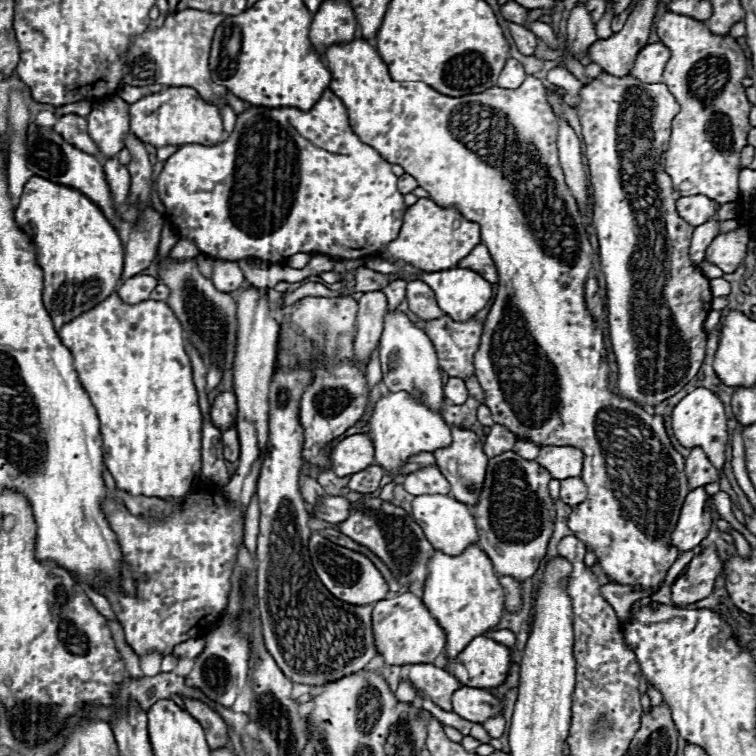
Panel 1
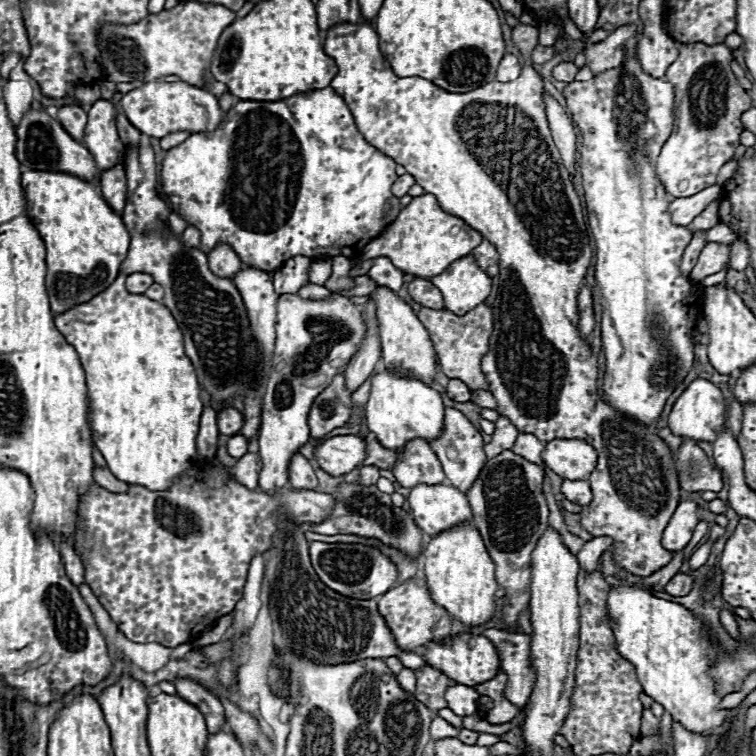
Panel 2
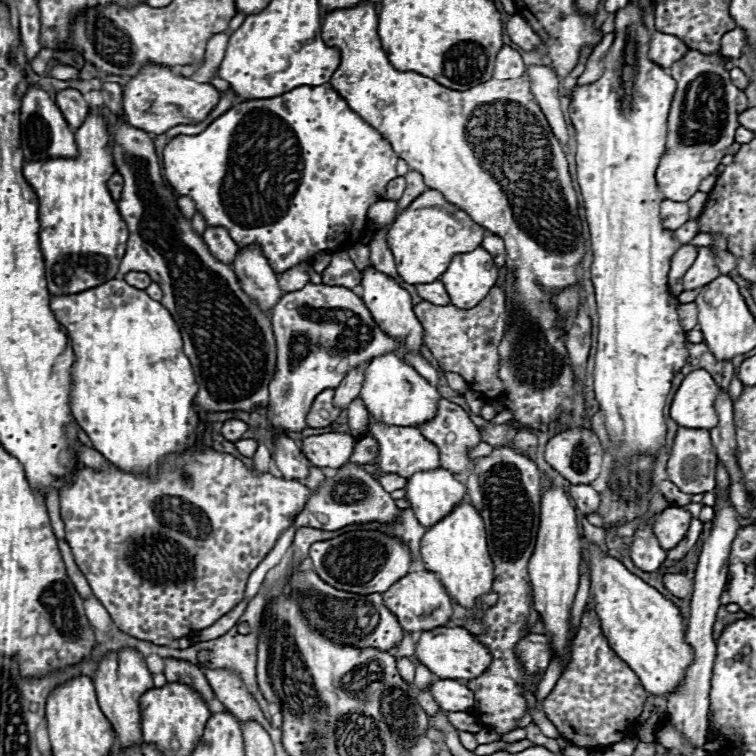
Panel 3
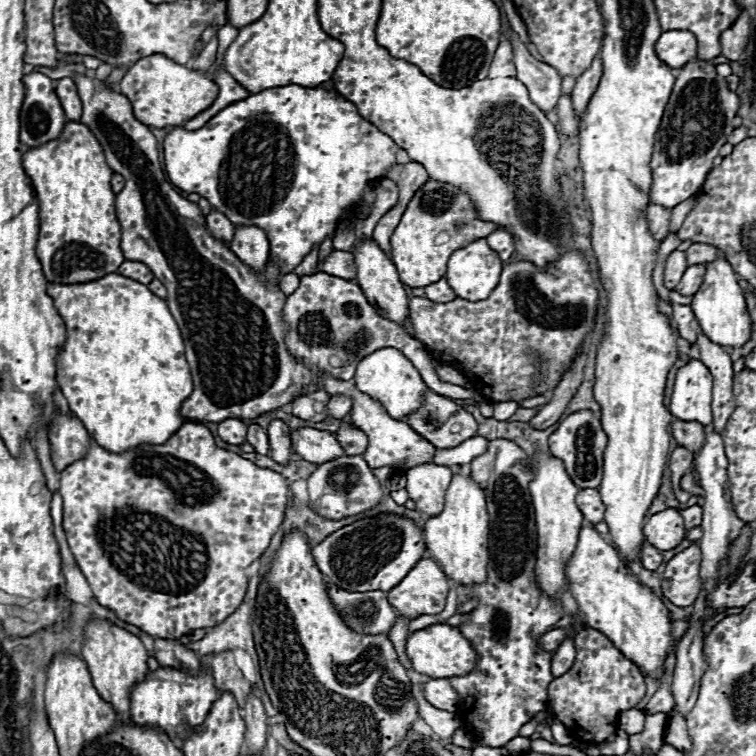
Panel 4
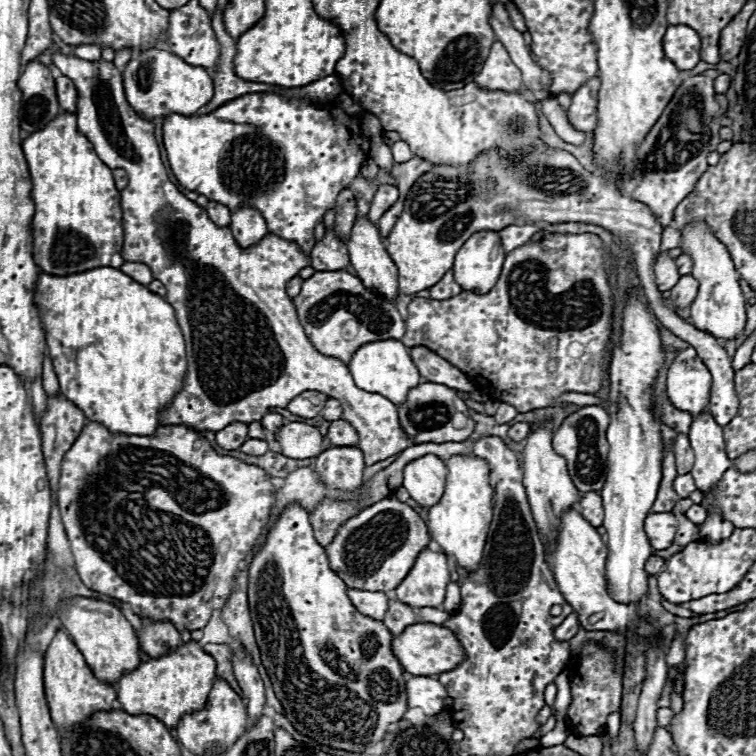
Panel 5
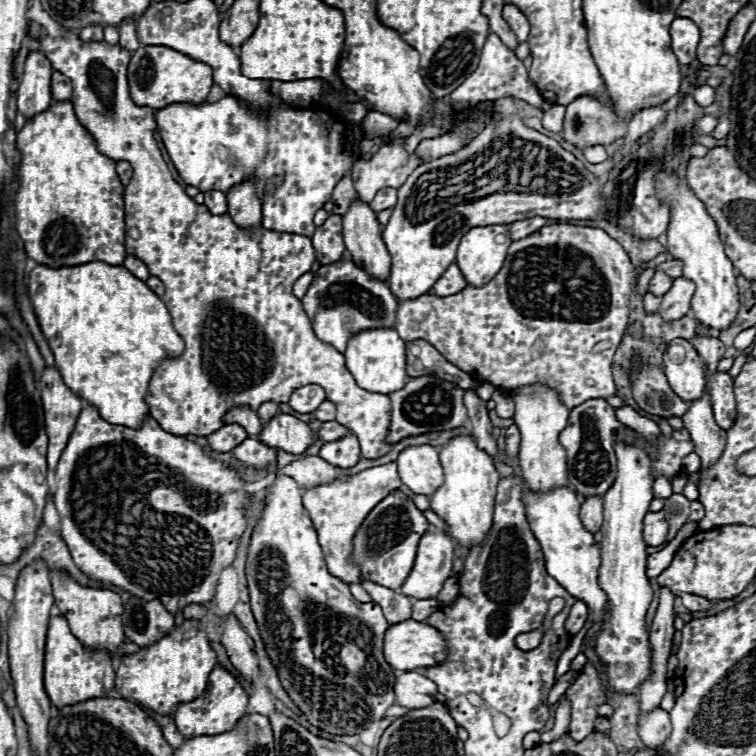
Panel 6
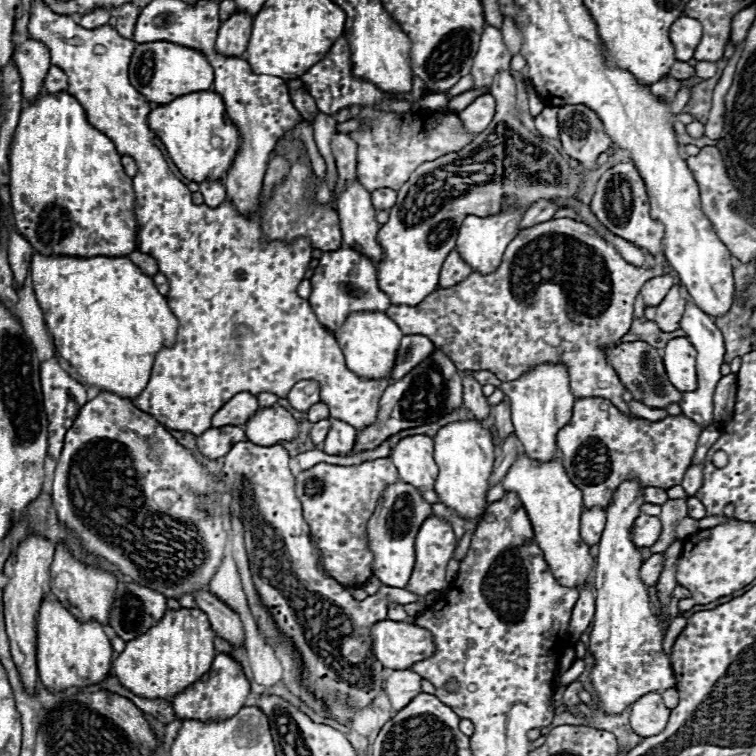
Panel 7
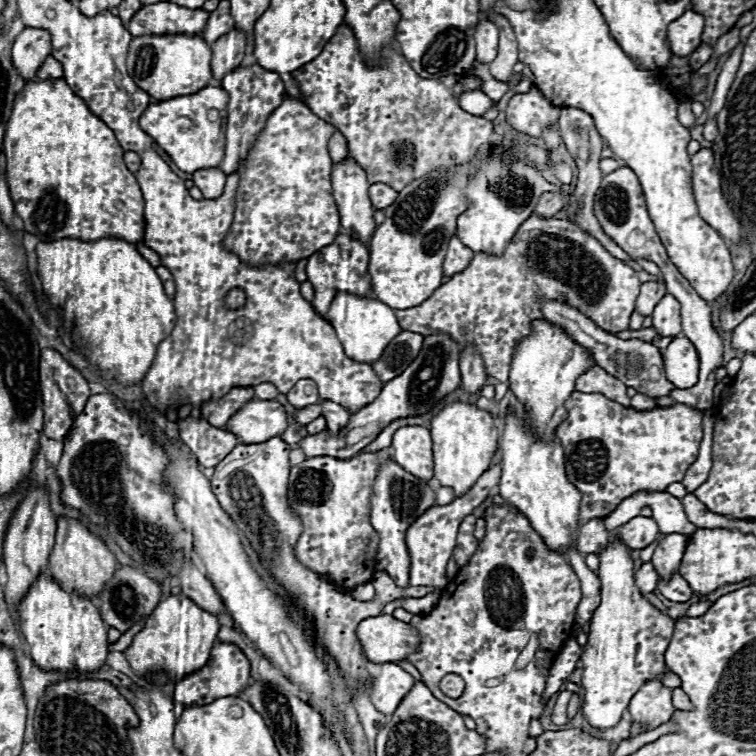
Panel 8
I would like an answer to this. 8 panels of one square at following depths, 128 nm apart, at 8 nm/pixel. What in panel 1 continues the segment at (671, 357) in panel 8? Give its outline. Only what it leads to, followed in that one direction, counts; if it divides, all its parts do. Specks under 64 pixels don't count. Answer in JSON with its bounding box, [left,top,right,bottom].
[672,388,728,470]

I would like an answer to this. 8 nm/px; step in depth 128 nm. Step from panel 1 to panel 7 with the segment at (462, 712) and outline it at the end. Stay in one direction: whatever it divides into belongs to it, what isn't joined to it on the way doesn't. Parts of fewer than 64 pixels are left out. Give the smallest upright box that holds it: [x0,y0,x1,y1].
[384,670,422,710]

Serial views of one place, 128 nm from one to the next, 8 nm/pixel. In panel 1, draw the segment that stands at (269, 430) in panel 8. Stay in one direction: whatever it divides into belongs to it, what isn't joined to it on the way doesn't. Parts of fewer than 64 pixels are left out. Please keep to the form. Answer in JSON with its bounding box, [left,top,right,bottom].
[330,434,374,476]

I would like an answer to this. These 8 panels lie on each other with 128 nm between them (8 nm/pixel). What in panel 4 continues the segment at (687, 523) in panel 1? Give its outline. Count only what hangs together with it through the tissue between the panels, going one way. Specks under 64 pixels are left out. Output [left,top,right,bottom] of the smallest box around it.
[644,508,684,552]

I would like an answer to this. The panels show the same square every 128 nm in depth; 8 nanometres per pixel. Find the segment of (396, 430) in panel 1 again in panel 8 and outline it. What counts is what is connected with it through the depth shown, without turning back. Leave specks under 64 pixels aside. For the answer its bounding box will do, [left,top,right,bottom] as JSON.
[326,292,402,364]

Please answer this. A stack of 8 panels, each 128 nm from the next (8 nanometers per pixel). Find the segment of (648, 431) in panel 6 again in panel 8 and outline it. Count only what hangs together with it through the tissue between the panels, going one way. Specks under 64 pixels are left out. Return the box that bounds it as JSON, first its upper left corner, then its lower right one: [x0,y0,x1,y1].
[396,214,640,406]

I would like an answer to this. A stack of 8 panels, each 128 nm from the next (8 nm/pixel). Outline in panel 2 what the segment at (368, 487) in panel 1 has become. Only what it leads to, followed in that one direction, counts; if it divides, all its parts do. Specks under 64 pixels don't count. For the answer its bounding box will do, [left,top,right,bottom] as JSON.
[360,466,380,484]

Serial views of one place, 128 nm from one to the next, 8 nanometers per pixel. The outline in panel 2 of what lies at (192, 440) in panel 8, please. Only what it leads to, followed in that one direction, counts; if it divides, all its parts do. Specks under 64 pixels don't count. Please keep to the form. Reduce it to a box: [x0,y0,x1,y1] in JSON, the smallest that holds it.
[218,408,244,436]

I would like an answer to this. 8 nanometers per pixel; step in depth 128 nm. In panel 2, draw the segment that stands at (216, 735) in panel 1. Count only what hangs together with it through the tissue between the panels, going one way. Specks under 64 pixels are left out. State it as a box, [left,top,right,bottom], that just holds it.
[174,678,224,734]

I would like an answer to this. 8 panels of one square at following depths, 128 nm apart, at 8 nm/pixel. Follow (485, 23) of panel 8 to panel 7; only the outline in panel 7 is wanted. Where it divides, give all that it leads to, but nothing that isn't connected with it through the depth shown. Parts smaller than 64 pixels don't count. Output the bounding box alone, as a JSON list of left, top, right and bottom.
[472,26,510,88]

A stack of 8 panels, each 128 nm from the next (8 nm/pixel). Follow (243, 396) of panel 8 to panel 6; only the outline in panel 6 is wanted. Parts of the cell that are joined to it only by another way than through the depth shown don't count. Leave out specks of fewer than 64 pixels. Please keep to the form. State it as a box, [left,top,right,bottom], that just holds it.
[222,406,262,436]

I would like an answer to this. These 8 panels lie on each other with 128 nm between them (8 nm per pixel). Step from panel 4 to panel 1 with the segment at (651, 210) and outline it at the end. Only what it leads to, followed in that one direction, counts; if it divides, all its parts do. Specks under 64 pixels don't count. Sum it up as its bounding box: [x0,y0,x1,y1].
[676,196,716,226]

